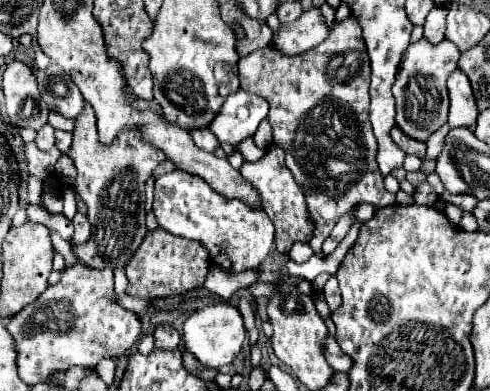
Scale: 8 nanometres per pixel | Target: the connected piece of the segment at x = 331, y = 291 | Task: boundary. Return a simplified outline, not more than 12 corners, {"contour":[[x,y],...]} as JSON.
{"contour":[[329,276],[323,292],[329,308],[341,306],[337,276]]}

